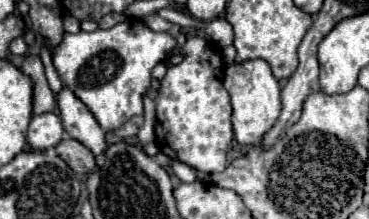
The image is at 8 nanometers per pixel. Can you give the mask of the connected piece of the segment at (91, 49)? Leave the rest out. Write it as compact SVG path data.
M138 19L124 21L112 29L96 29L92 33L66 33L64 41L54 49L52 61L66 87L92 111L104 131L118 129L134 115L144 113L142 95L146 93L152 69L176 49L176 41L168 33L154 33Z

